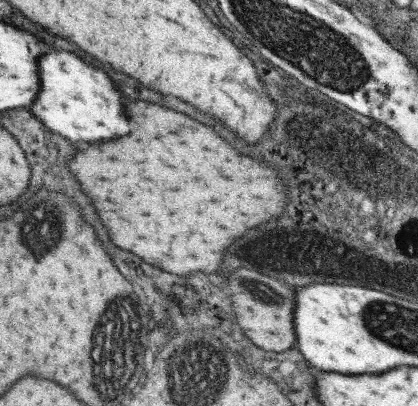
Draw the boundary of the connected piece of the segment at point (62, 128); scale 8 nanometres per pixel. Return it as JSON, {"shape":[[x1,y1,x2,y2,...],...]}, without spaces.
{"shape":[[48,52,40,58,40,80,42,88,38,100,32,102,23,112,28,112,42,120,52,132,82,142,114,140,130,132,128,118,124,118,124,108,120,102,120,92,106,72,88,66,82,58,70,52]]}

